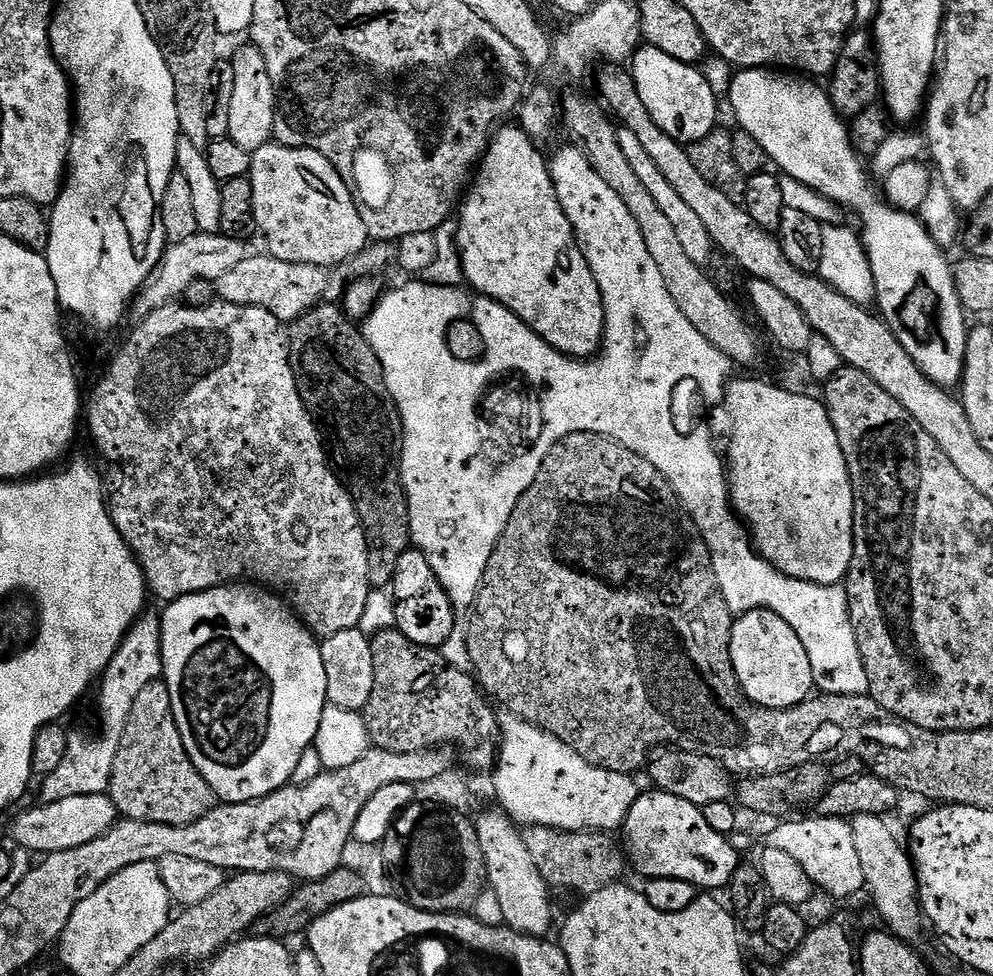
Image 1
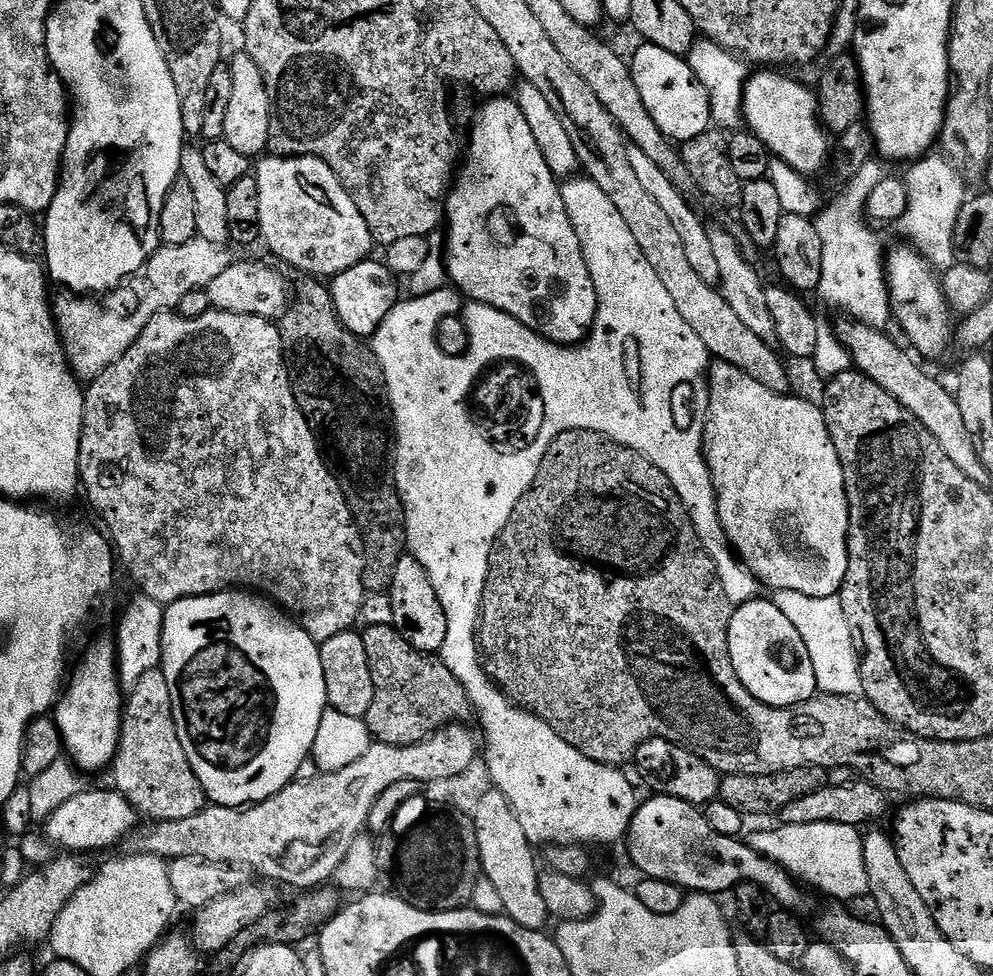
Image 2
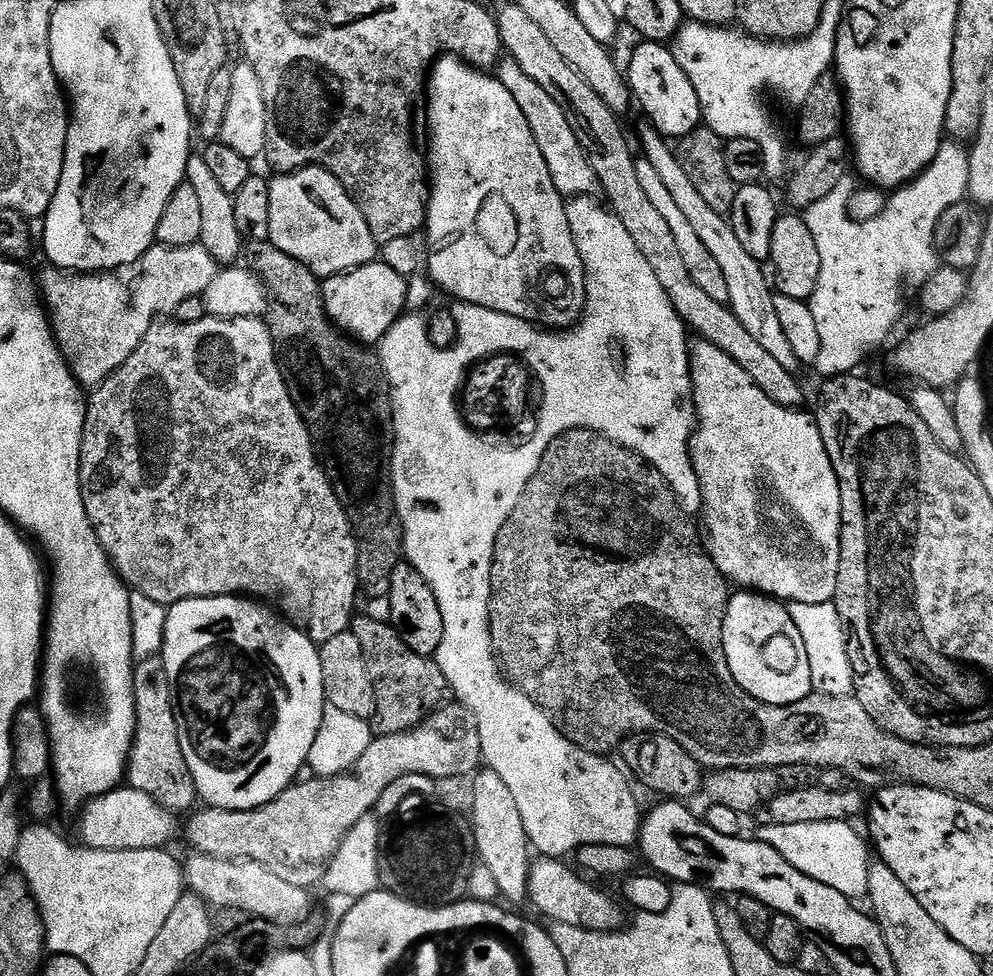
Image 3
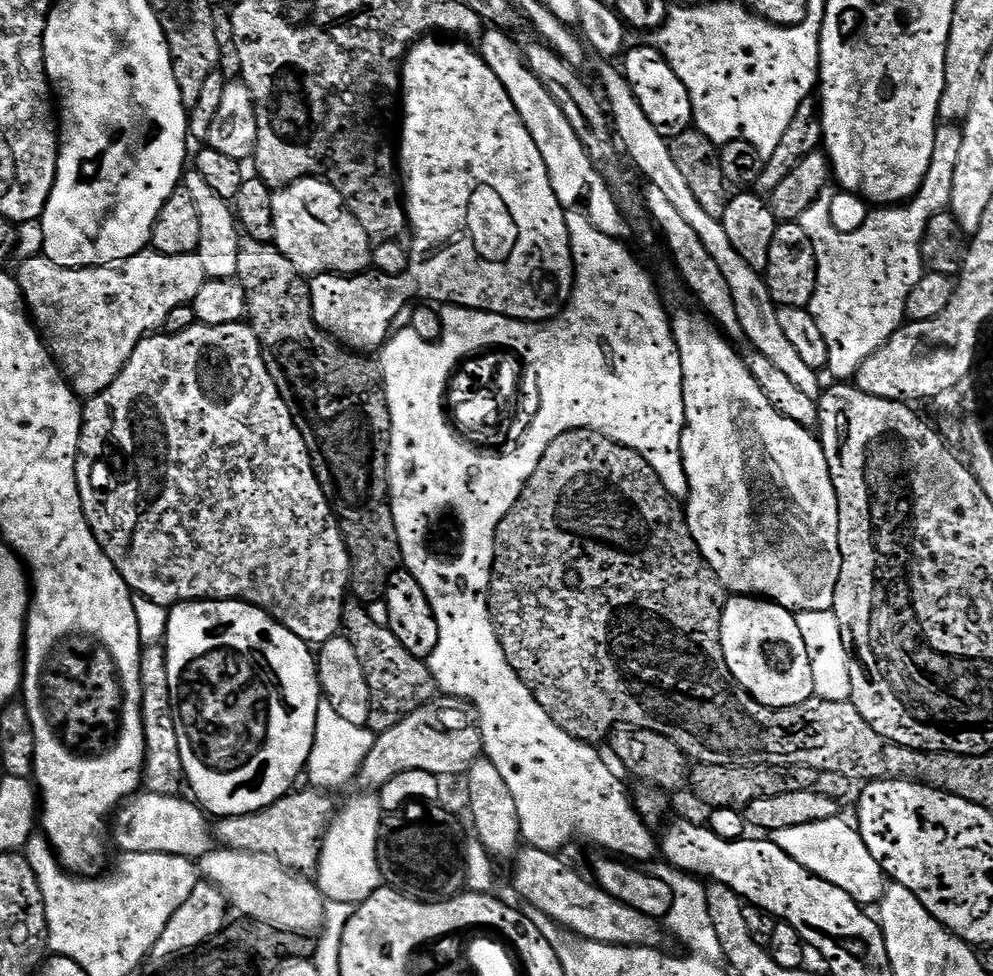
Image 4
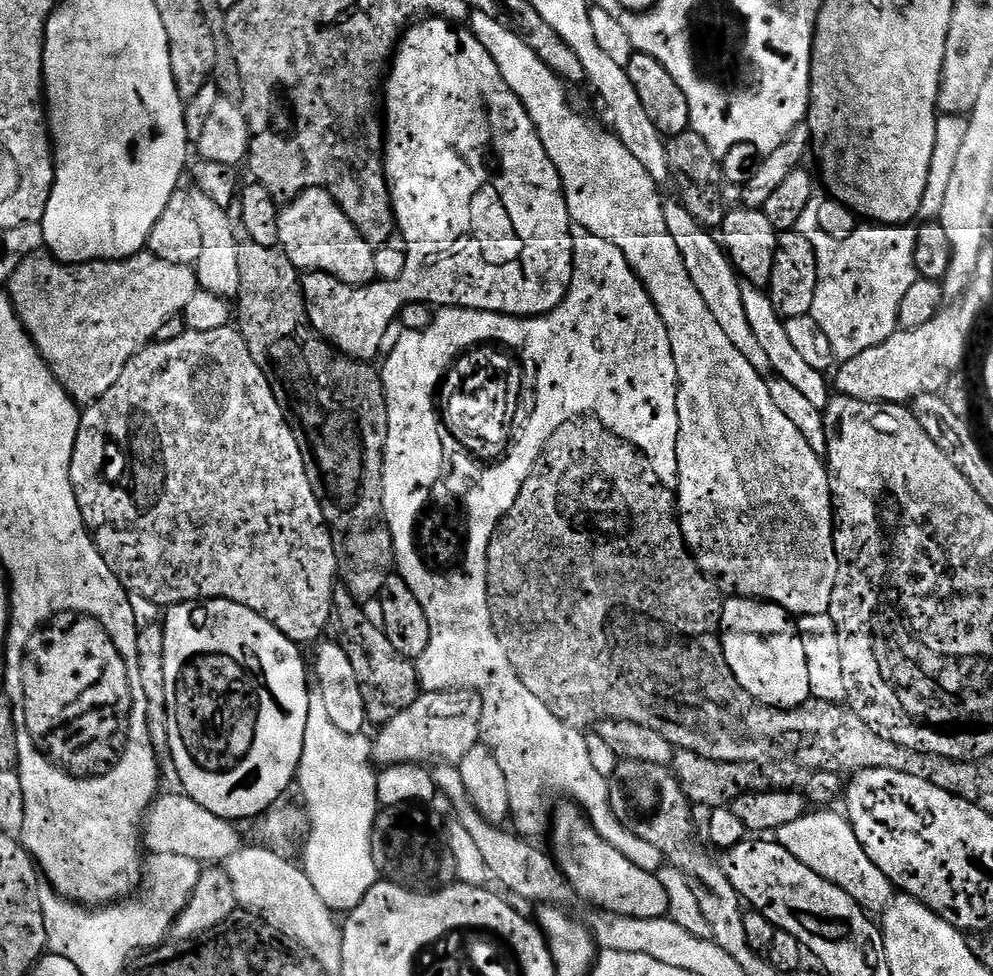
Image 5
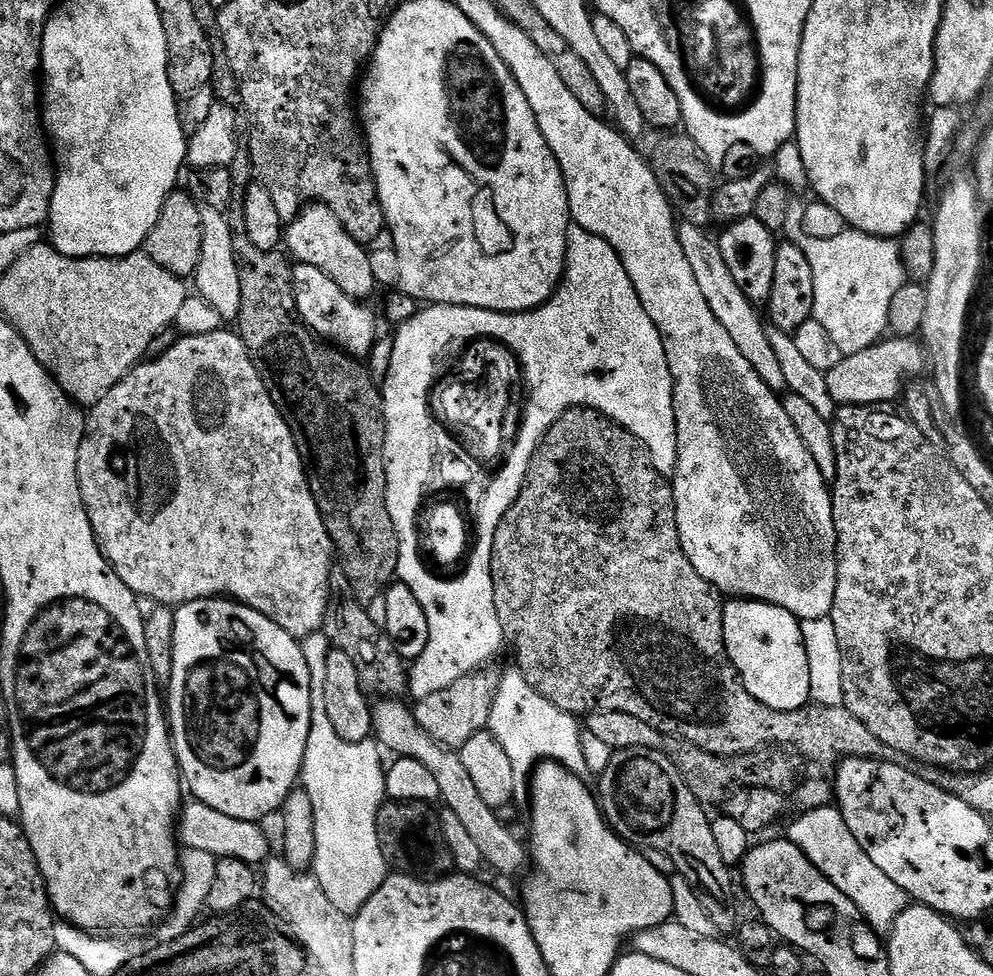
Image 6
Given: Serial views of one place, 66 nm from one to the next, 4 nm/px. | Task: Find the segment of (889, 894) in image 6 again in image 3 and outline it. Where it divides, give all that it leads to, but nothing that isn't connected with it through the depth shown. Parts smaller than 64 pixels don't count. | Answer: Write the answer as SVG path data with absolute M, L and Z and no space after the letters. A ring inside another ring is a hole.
M839 820L838 822L814 822L806 826L774 826L765 824L758 832L758 838L766 842L766 846L774 846L794 870L802 870L814 882L822 882L822 886L830 886L830 890L838 890L838 894L847 896L856 902L868 894L868 860L869 845L852 829L851 823Z

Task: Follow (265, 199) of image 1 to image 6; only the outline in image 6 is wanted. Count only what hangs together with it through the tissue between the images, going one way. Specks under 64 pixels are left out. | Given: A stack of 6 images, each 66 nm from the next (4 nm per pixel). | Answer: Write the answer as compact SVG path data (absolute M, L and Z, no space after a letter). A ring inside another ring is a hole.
M309 204L287 225L286 248L293 261L318 267L356 301L367 301L367 296L377 291L378 285L370 267L369 249L350 238L346 226L338 222L334 210L324 204Z

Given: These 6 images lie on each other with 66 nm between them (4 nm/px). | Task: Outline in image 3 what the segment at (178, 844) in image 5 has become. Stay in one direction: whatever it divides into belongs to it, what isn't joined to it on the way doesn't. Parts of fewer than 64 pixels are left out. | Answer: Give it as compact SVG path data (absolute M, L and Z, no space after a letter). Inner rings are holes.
M131 786L115 788L113 792L107 792L83 805L80 816L80 836L85 845L89 848L102 850L150 850L151 848L169 847L175 836L178 836L177 817L168 809L161 806L157 800L150 798L148 794L142 794L142 790L134 790Z

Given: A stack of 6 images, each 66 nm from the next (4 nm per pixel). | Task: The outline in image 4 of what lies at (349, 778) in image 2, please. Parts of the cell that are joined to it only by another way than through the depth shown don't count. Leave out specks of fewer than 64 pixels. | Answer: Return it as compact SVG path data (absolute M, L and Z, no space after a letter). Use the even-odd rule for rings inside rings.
M434 698L430 703L423 704L418 710L414 710L410 715L404 716L402 722L398 722L394 726L390 726L390 730L379 733L377 735L374 746L370 750L370 754L366 754L366 762L360 767L360 774L358 777L358 784L361 784L361 789L364 790L378 790L382 786L386 786L386 782L390 782L390 778L394 778L399 772L405 772L406 770L426 770L426 774L434 774L435 776L452 774L452 775L465 775L468 769L472 767L472 763L481 759L484 751L484 743L480 737L480 729L478 727L478 721L476 719L476 713L465 701L455 698ZM293 790L261 812L226 816L215 825L214 836L225 849L272 855L283 868L295 874L312 874L320 862L320 842L333 819L332 804L320 790Z

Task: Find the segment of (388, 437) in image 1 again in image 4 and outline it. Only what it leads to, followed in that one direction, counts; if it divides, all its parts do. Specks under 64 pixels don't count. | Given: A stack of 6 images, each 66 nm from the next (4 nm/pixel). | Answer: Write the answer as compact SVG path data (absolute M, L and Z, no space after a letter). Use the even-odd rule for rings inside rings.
M241 235L240 249L238 250L238 270L236 271L235 279L240 281L248 299L246 320L247 323L251 324L254 334L258 338L260 349L266 362L266 370L270 370L270 378L274 378L274 386L278 386L278 394L282 394L286 406L290 406L290 414L294 418L294 426L298 426L298 430L308 447L308 453L314 466L314 474L318 478L326 498L332 501L332 510L336 513L337 520L340 521L340 533L344 535L344 541L352 559L351 595L361 602L379 600L384 595L384 589L388 583L388 575L397 571L402 564L402 551L398 546L398 530L394 526L392 505L388 503L388 432L392 427L390 426L388 399L384 393L384 378L380 374L379 363L367 355L349 351L348 348L341 343L337 343L322 329L317 328L315 319L312 316L309 281L296 269L294 262L290 262L290 258L286 258L279 252L275 243L263 244L254 238Z

